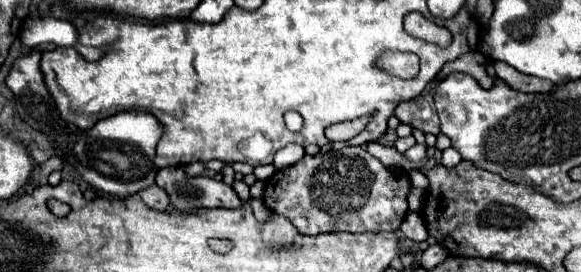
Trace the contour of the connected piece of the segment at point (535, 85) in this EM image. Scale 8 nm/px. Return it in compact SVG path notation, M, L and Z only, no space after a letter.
M495 61L495 71L497 71L497 77L501 81L505 81L507 85L511 85L513 89L523 91L523 93L553 93L553 89L555 89L555 85L551 81L523 75L501 61Z

